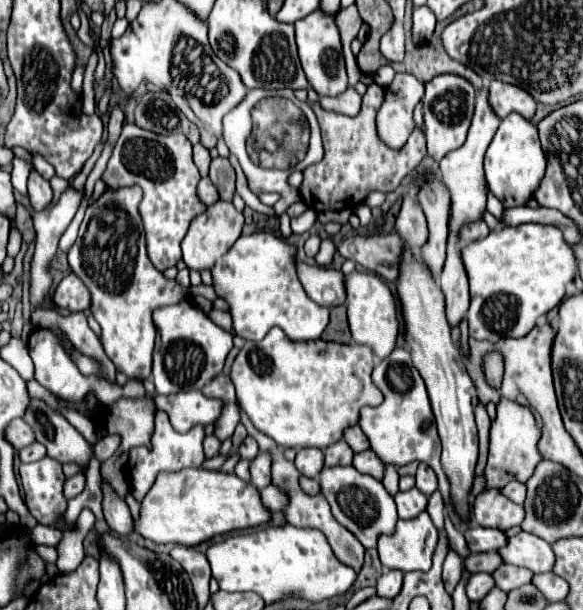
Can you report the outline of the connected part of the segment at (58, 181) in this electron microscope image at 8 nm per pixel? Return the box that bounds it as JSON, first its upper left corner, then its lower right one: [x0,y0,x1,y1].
[48,175,69,207]

